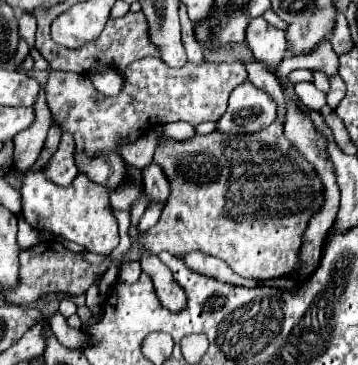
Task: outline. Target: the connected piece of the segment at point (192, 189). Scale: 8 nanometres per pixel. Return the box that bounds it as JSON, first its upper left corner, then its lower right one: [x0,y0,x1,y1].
[123,121,325,281]

